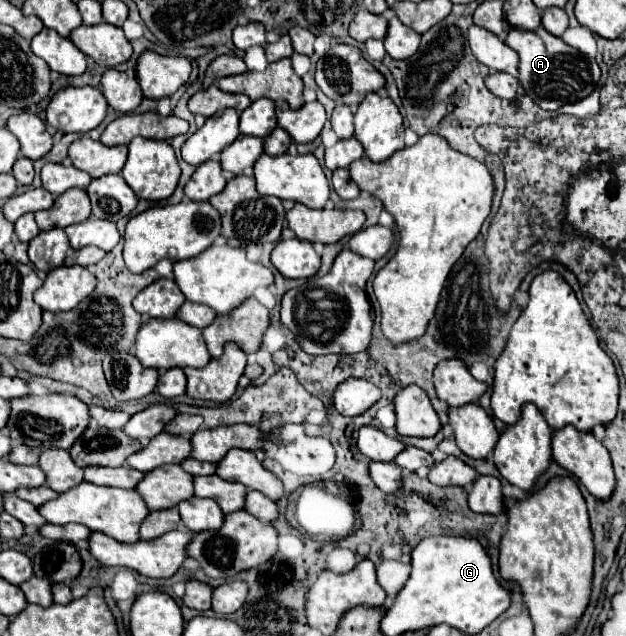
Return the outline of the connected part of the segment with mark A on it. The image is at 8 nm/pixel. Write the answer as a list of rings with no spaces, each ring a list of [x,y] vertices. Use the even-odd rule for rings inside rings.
[[[541,26],[533,32],[511,28],[505,44],[519,54],[519,82],[525,88],[525,94],[543,110],[555,112],[567,102],[587,98],[601,78],[601,70],[595,58],[581,54],[577,48],[565,44],[561,38],[545,32]]]

